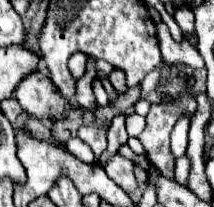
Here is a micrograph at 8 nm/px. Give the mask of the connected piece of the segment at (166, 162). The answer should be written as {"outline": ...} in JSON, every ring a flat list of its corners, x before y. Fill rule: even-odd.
{"outline":[[188,91,166,105,152,105,146,115,146,129,138,135,140,143,146,147,146,157,164,177,174,177,174,157,170,151,170,133,182,113,194,113,196,101,188,95]]}

